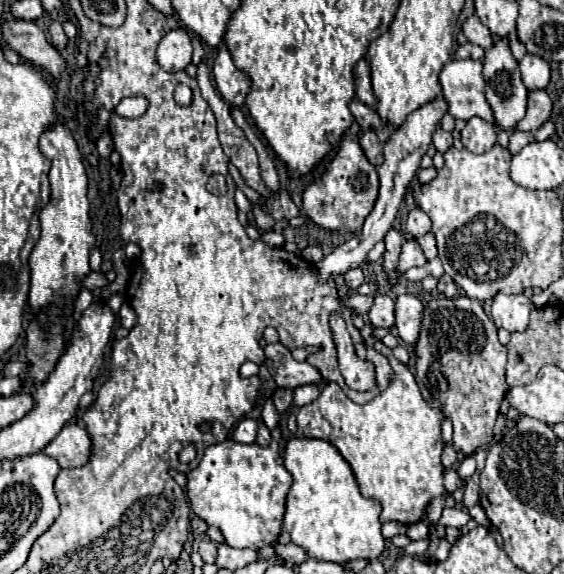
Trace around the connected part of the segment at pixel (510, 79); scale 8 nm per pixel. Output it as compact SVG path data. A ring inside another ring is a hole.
M503 37L499 39L491 49L485 51L483 57L483 77L487 81L487 101L495 113L495 121L501 129L513 129L523 117L525 117L525 109L527 109L527 89L521 81L519 75L519 63L511 53L509 47L509 39Z

